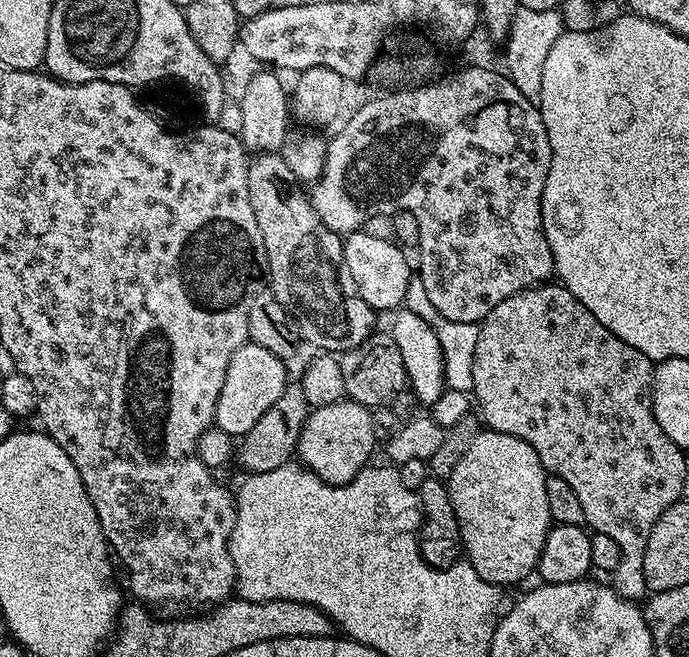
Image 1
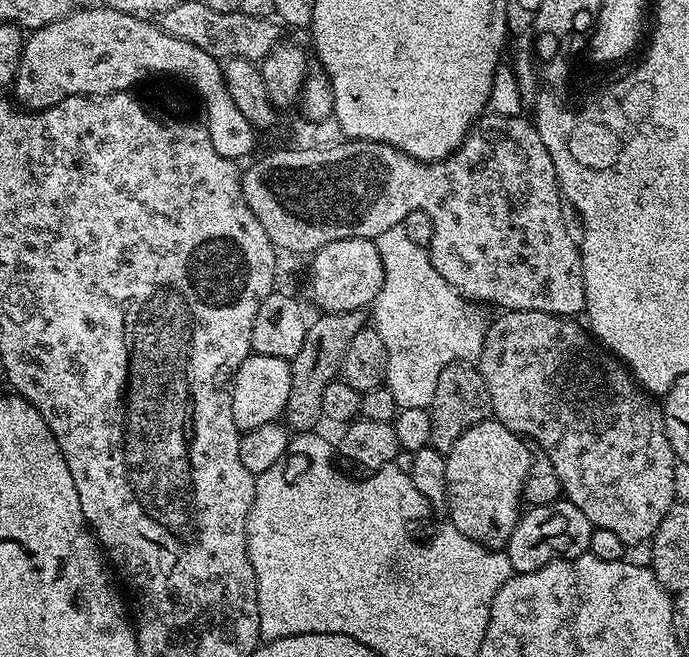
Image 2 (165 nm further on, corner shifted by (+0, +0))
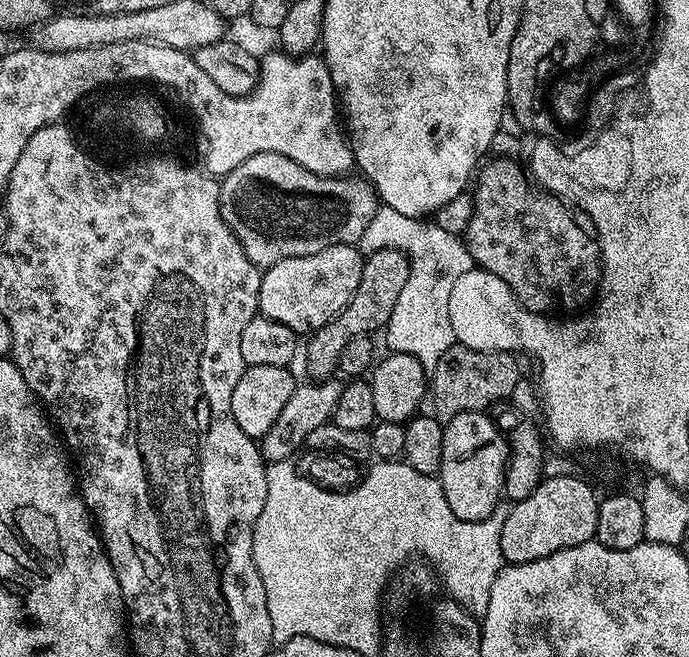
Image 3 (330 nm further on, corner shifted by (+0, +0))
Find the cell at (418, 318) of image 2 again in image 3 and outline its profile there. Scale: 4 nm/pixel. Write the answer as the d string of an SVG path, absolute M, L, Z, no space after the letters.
M380 206L370 226L362 230L358 247L364 254L393 248L408 257L412 269L406 286L402 286L402 294L398 294L398 306L394 306L394 314L388 319L384 340L393 353L413 355L427 370L438 366L438 358L452 348L456 338L450 326L450 289L474 268L463 239L450 234L450 230L442 230L431 219L406 218L398 210Z

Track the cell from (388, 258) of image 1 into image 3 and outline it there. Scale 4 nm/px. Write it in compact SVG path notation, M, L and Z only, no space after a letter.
M350 244L326 246L318 254L306 254L302 258L286 258L263 269L258 294L259 315L274 322L282 322L297 334L317 332L326 322L333 320L354 298L358 282L362 282L362 266L365 257L359 247Z

